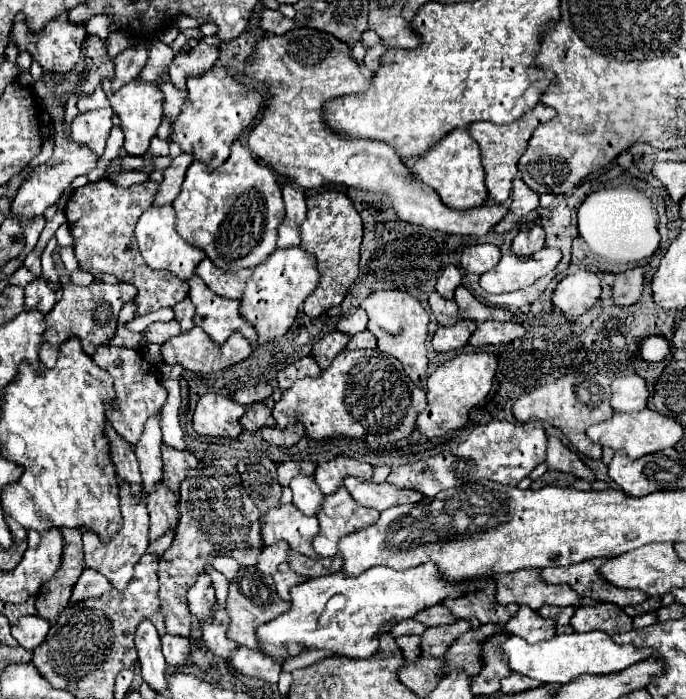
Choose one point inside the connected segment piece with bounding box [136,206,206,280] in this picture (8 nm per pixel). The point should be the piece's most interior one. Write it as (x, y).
(162, 247)

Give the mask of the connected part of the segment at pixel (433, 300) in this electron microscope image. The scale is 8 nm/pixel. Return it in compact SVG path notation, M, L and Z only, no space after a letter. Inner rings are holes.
M432 292L428 302L430 302L430 310L436 316L436 322L440 326L452 326L458 322L458 306L454 304L454 300L446 300L438 292Z

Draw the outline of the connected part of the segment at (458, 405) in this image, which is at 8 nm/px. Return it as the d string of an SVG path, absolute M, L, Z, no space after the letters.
M488 352L458 354L452 360L440 364L426 382L428 406L418 416L420 432L426 438L438 438L450 430L460 430L468 422L468 412L490 392L496 372L496 356Z

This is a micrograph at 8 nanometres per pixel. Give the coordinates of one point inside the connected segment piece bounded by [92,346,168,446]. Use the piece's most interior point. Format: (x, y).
(139, 395)

